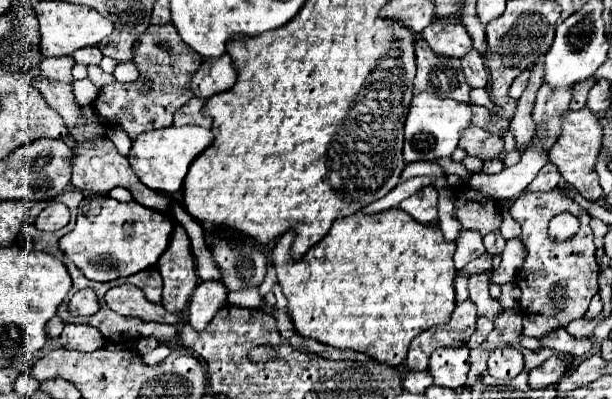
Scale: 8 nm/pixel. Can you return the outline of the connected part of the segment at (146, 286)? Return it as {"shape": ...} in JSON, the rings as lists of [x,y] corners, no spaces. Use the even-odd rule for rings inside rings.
{"shape":[[[145,269],[145,271],[139,271],[127,279],[123,279],[125,283],[135,283],[143,293],[145,297],[151,301],[151,303],[161,303],[161,289],[163,289],[163,281],[161,281],[161,275],[157,269]]]}

